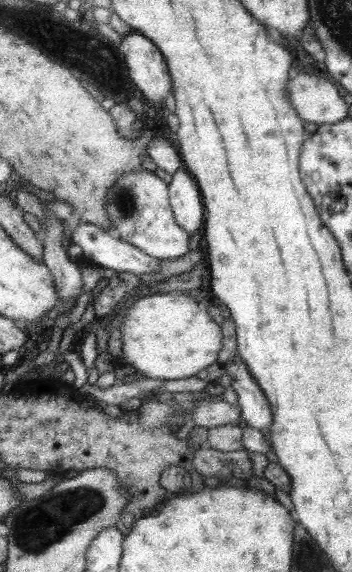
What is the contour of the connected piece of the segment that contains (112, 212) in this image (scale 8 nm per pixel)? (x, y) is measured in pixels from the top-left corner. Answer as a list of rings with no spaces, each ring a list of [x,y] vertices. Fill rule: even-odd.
[[[147,170],[131,171],[131,175],[123,175],[119,183],[111,185],[107,190],[107,219],[111,223],[112,232],[125,243],[139,248],[147,255],[159,259],[175,259],[189,251],[189,235],[175,223],[170,203],[167,203],[167,185]]]

